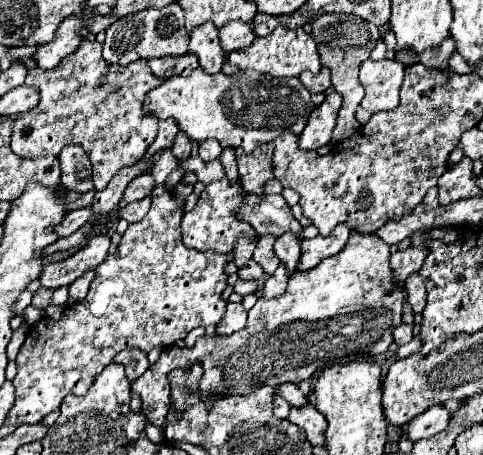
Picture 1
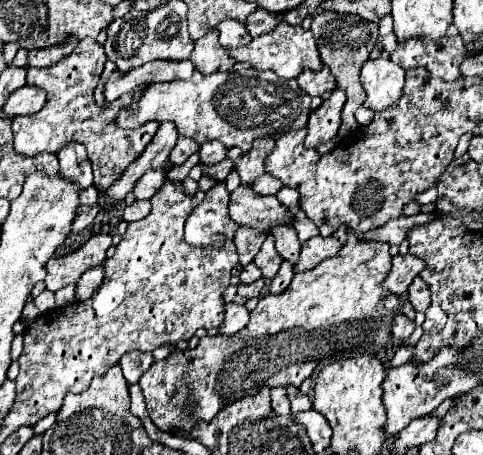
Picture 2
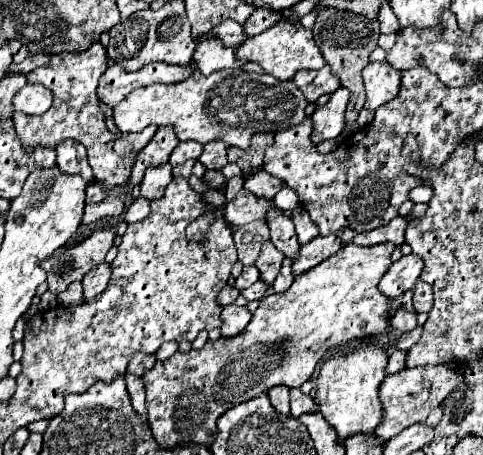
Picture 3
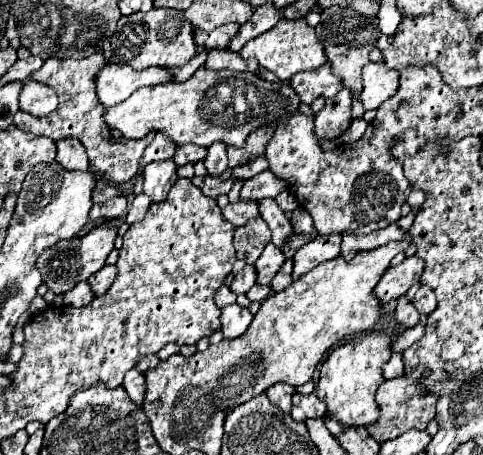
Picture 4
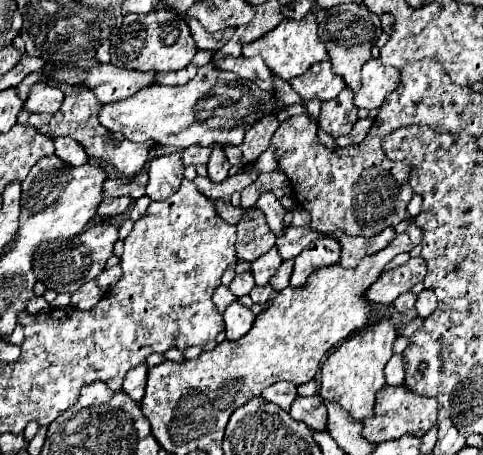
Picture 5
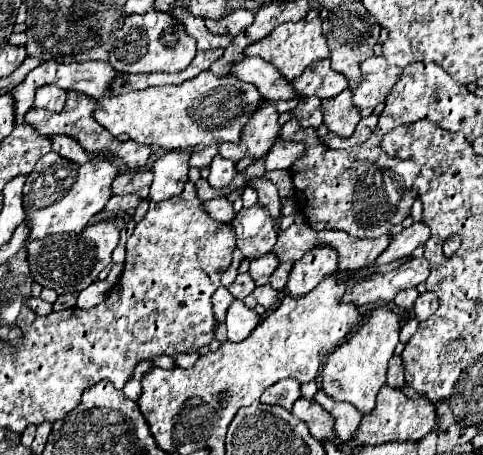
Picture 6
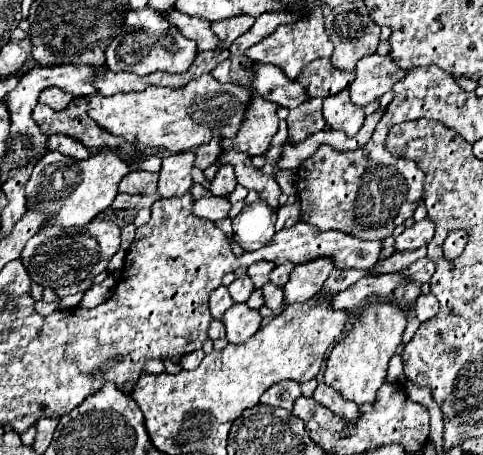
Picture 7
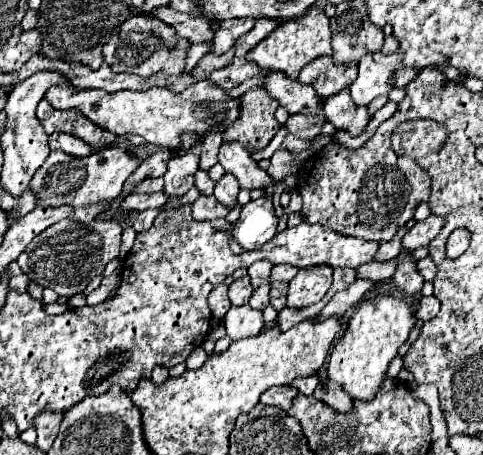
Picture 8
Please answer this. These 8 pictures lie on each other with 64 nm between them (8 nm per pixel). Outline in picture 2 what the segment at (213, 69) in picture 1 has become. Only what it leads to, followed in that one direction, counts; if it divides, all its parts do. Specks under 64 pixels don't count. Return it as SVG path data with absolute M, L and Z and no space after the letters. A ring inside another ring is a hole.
M210 28L204 38L194 42L194 50L190 60L194 62L196 70L204 74L214 74L214 72L228 72L234 64L230 58L230 50L222 48L216 36L216 28Z

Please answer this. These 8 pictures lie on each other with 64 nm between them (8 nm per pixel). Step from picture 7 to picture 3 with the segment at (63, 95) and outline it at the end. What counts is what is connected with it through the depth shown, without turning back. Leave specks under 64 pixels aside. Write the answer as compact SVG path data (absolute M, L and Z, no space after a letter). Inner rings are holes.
M26 84L12 100L14 112L44 114L52 106L52 92L42 84Z

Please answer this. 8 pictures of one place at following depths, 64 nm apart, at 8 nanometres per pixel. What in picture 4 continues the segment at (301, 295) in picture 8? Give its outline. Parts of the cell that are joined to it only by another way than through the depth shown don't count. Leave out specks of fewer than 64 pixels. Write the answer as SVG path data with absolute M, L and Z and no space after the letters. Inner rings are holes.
M330 234L330 236L318 236L310 242L306 242L302 248L296 250L294 260L294 272L292 278L300 278L302 274L310 272L312 268L316 268L318 264L336 258L340 254L340 242L342 236L340 234Z

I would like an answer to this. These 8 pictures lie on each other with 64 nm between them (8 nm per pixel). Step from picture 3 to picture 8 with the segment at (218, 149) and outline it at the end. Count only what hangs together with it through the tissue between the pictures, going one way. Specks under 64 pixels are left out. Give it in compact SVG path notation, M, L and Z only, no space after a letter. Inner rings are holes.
M226 172L226 174L216 182L216 186L214 186L214 196L216 196L224 206L232 208L232 206L236 204L236 194L238 194L238 190L240 190L240 186L236 184L236 178L234 178L230 172Z

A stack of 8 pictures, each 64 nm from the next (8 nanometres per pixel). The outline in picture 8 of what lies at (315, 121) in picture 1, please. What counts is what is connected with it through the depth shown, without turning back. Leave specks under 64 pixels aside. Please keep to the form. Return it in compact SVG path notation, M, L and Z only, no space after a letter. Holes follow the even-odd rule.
M342 90L336 96L324 100L324 116L326 120L338 128L350 132L350 136L358 136L370 120L366 106L356 106L350 98L350 90Z

